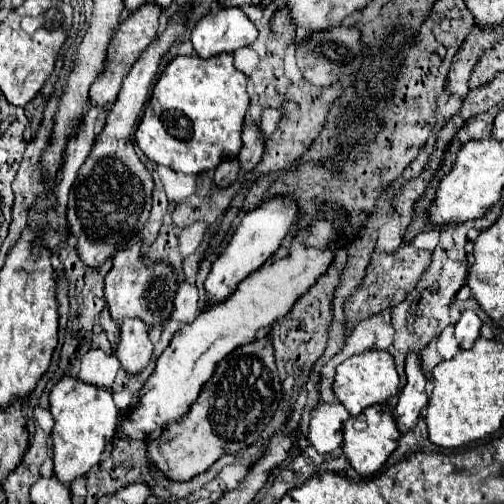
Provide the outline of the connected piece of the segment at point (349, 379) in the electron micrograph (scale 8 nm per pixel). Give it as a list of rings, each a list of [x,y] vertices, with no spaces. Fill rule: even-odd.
[[[366,350],[362,354],[350,356],[342,364],[338,364],[336,376],[334,376],[334,386],[332,386],[336,398],[344,404],[344,408],[352,416],[358,416],[358,412],[362,412],[368,406],[384,404],[398,392],[398,388],[400,388],[400,378],[398,378],[394,360],[390,356],[390,352],[382,352],[382,350]]]

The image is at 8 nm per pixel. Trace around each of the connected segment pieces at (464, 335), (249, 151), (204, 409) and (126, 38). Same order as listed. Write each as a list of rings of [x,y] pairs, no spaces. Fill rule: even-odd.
[[[472,310],[462,312],[458,324],[454,326],[456,340],[458,340],[458,344],[460,344],[462,350],[470,350],[474,346],[476,338],[480,336],[480,326],[482,326],[482,322],[476,316],[476,312],[472,312]]]
[[[256,122],[246,124],[242,132],[242,140],[244,140],[244,148],[238,154],[238,160],[242,168],[254,170],[254,166],[262,160],[262,154],[264,154],[264,138],[262,138],[260,126]]]
[[[260,336],[218,362],[212,378],[202,386],[196,404],[190,406],[186,420],[166,428],[166,432],[148,442],[148,462],[172,482],[188,482],[222,456],[252,446],[276,412],[280,396],[282,384],[274,362],[274,348],[270,348],[266,336]]]
[[[142,8],[142,12],[136,12],[136,14],[130,14],[114,32],[112,36],[112,42],[110,42],[110,48],[108,48],[108,56],[106,56],[106,62],[104,62],[104,68],[100,72],[100,76],[94,80],[94,84],[90,86],[90,102],[94,108],[106,108],[110,110],[116,96],[118,96],[118,90],[120,90],[120,84],[122,84],[122,78],[126,76],[126,70],[132,68],[134,60],[140,56],[142,48],[146,48],[146,44],[150,44],[150,40],[154,40],[156,36],[156,30],[158,30],[158,8]]]

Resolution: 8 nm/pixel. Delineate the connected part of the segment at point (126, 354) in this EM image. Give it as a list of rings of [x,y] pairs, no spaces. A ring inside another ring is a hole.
[[[124,320],[120,324],[120,342],[116,356],[122,370],[132,378],[138,376],[152,360],[152,342],[148,338],[148,328],[140,320]]]

